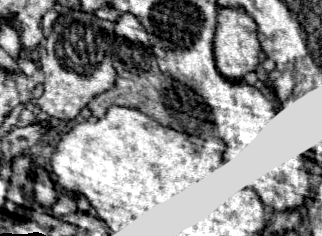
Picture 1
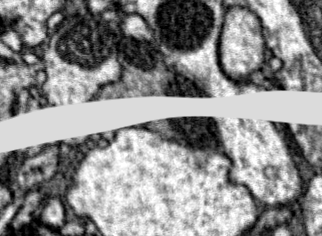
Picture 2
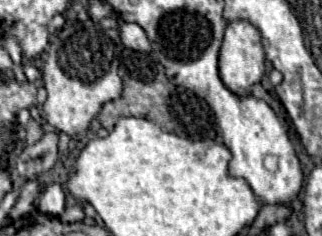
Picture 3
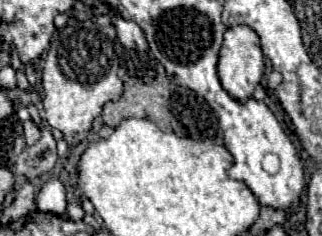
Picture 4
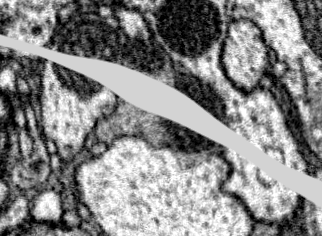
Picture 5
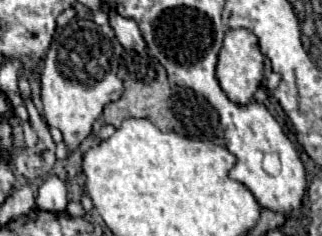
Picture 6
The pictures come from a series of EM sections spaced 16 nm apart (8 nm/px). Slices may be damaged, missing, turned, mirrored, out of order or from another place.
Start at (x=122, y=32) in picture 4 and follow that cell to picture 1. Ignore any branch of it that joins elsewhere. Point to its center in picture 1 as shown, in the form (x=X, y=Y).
(x=128, y=27)

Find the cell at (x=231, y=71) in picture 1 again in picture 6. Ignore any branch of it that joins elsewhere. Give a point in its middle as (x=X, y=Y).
(x=240, y=67)

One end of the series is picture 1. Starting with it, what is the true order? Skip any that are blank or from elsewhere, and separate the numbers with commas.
1, 2, 3, 4, 5, 6

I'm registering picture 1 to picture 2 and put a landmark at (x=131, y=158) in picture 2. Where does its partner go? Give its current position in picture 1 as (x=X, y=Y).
(x=123, y=136)

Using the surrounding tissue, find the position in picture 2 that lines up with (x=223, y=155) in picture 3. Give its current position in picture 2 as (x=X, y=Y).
(x=223, y=164)

